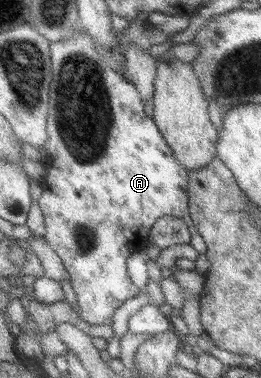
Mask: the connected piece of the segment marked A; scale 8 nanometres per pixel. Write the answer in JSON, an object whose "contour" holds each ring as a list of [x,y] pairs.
{"contour":[[[75,31],[71,38],[62,40],[58,44],[52,44],[52,62],[54,62],[54,80],[52,80],[52,100],[50,100],[50,114],[52,118],[48,118],[47,131],[50,135],[45,144],[46,154],[50,156],[52,161],[48,168],[44,183],[46,183],[46,190],[43,191],[39,201],[39,205],[43,210],[46,223],[46,234],[43,236],[49,245],[56,250],[56,252],[63,258],[63,263],[69,272],[69,279],[73,284],[77,296],[77,313],[82,317],[82,321],[86,321],[90,327],[97,325],[112,325],[112,316],[114,312],[130,298],[134,298],[140,294],[140,287],[136,286],[130,278],[128,272],[127,262],[134,252],[138,252],[138,244],[140,242],[148,242],[149,232],[156,224],[156,221],[163,216],[173,216],[174,218],[181,218],[189,226],[192,233],[193,240],[189,247],[194,247],[198,254],[207,254],[208,245],[200,231],[196,228],[191,212],[189,209],[189,184],[188,184],[188,170],[178,162],[175,152],[169,145],[167,139],[164,138],[159,126],[155,123],[153,118],[150,118],[144,112],[144,100],[140,95],[134,83],[130,83],[121,72],[115,70],[115,67],[110,67],[104,56],[100,55],[96,44],[93,42],[91,36],[83,31]]]}

